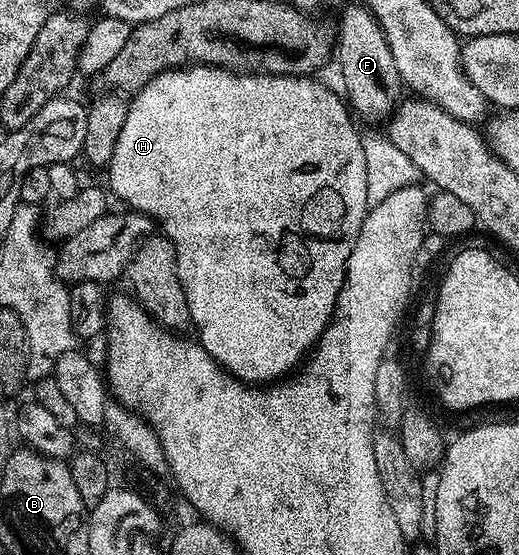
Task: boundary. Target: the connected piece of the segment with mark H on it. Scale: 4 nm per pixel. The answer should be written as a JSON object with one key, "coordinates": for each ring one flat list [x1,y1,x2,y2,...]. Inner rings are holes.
{"coordinates":[[191,64,184,68,172,68,169,72,161,72,159,76,153,76,140,91,133,93,132,99,129,101,126,109,124,124,120,126,120,136,116,138,116,148,112,150,112,158,108,165,111,188,109,188,109,191,111,193,114,191,115,194,126,203,123,205,125,205,127,209,135,212,142,212,144,215,150,217,151,221,158,223,159,220,159,222,162,223,161,231,172,242,172,246,176,250,176,270,178,271,178,277,182,283,184,294,188,298,190,324,192,328,198,331,198,333,196,333,198,343,202,344,204,350,208,350,210,357,212,357,221,368,225,368,234,379,251,386,265,386,291,375,291,373,307,359,308,353,322,337,324,330,330,324,333,317,338,295,344,286,348,258,352,254,352,246,356,246,356,238,360,234,362,223,368,211,368,179,365,169,364,146,362,145,363,133,353,128,353,124,356,124,356,120,352,115,351,109,348,107,347,101,343,99,339,93,338,97,328,85,321,84,320,81,314,79,318,78,315,78,313,75,271,76,269,74,243,74,241,71,231,70,226,66,215,66,212,64]]}

